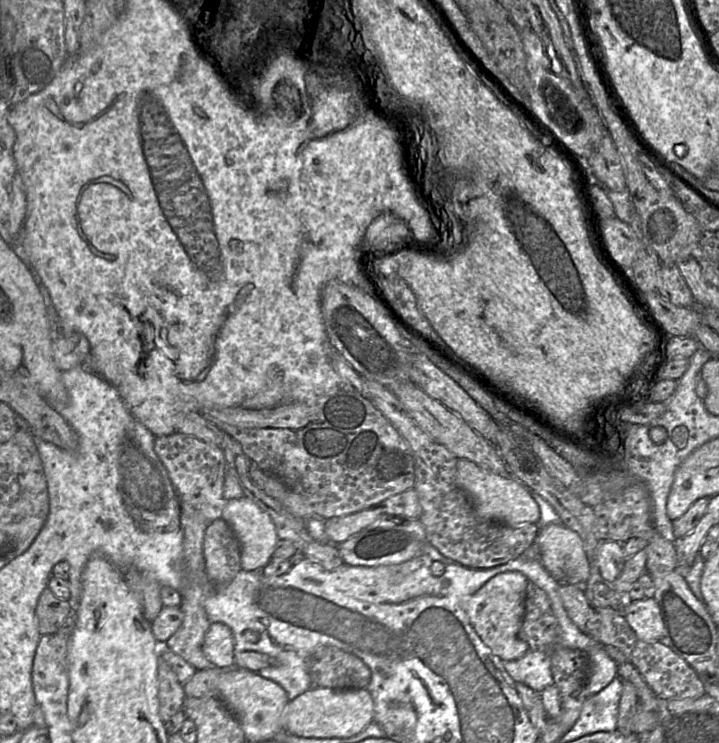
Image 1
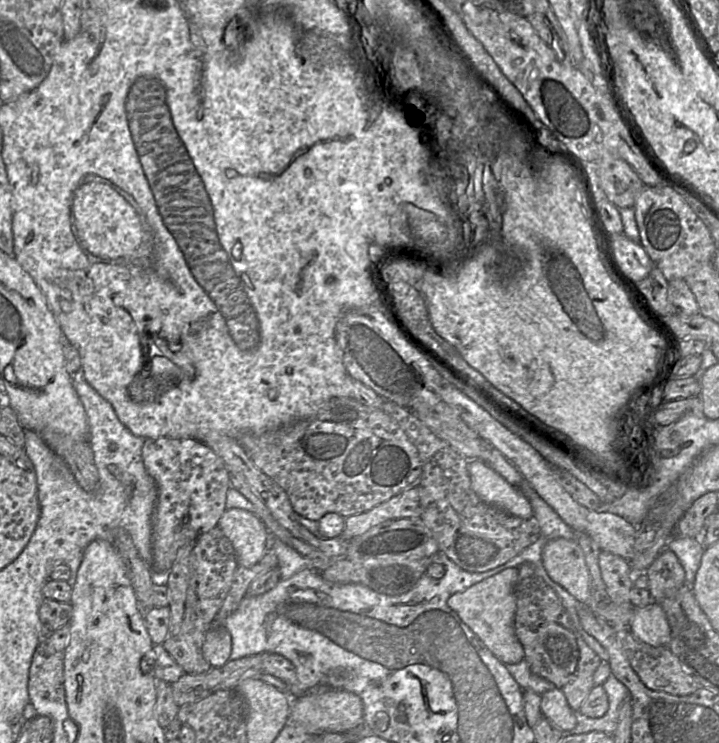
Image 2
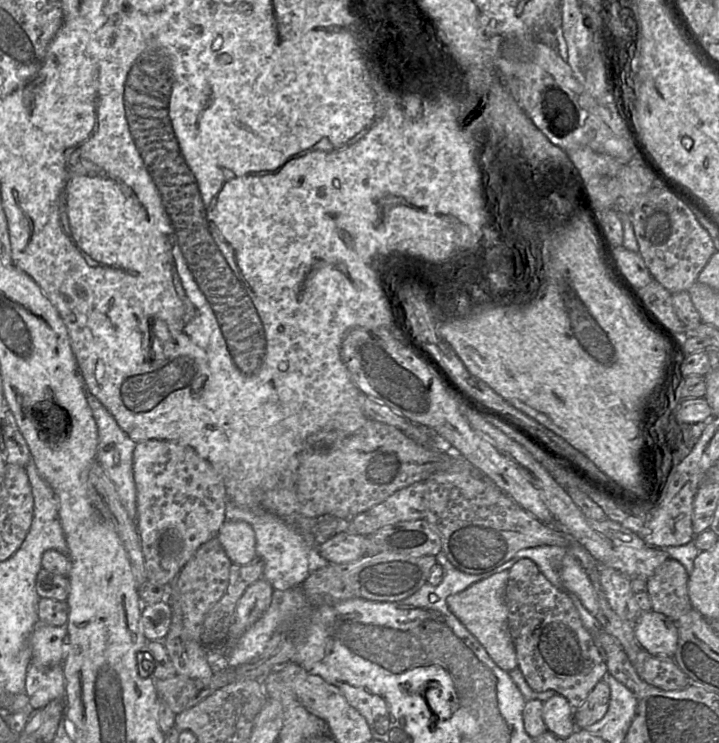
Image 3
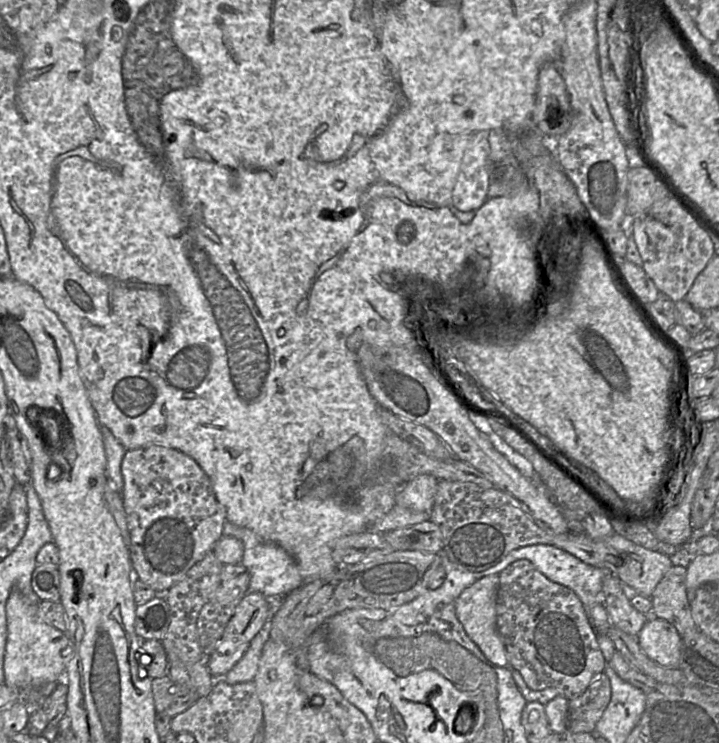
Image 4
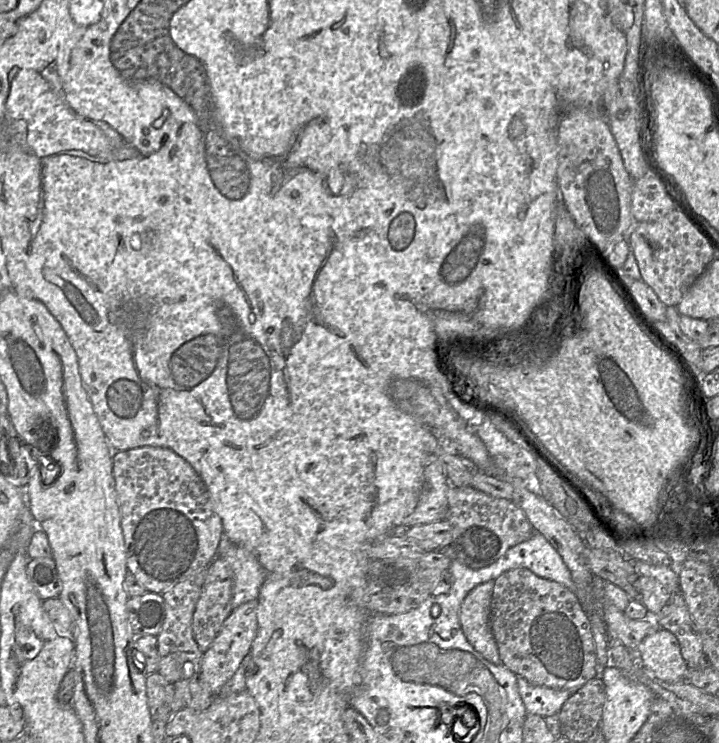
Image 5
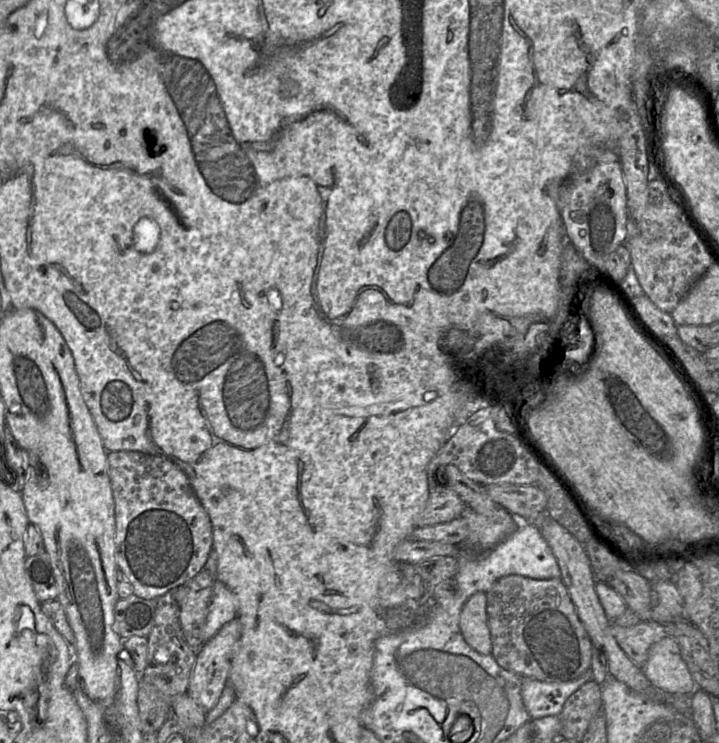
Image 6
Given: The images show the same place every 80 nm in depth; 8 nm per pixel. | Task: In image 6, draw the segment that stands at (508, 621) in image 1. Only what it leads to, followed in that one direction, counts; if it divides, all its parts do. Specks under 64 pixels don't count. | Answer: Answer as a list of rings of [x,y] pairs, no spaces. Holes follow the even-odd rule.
[[[474,593],[463,605],[459,627],[466,643],[483,655],[492,654],[487,617],[487,593]]]

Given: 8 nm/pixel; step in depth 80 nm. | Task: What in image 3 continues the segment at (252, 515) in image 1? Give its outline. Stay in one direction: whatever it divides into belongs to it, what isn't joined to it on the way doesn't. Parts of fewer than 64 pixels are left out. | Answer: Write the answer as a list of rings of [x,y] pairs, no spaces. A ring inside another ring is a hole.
[[[225,520],[217,537],[232,563],[245,565],[255,560],[256,536],[248,522]]]

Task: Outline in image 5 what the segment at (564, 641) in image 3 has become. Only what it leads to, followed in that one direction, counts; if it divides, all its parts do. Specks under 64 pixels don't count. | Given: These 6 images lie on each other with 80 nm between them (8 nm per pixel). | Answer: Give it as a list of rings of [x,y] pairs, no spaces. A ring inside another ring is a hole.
[[[522,567],[504,572],[494,581],[490,626],[501,664],[533,685],[570,690],[581,688],[596,676],[597,658],[590,619],[576,595],[560,583],[540,578]]]

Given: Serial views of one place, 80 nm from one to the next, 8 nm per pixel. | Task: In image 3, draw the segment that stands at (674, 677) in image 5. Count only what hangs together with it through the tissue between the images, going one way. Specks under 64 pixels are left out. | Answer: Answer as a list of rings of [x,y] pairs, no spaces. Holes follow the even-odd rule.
[[[652,609],[642,612],[634,624],[639,645],[654,656],[673,657],[678,644],[678,631],[670,618]]]

